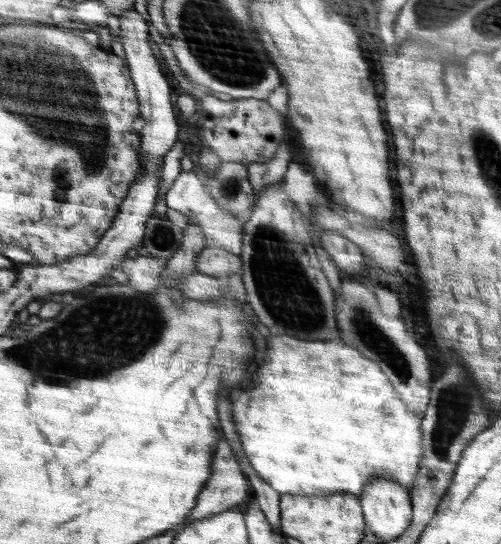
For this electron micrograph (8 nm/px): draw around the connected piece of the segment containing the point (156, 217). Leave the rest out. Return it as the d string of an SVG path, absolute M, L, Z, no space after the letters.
M153 212L148 221L145 247L152 257L172 260L184 244L184 229L178 226L168 214Z

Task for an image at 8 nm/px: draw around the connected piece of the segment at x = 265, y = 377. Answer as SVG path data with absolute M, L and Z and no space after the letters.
M274 336L268 340L268 352L260 362L260 370L258 370L258 384L254 390L248 390L244 394L240 394L240 400L234 402L234 420L238 426L238 434L242 436L242 448L244 455L248 457L248 462L256 470L256 474L264 479L276 492L281 495L292 494L300 496L330 496L338 494L338 492L348 492L360 497L364 491L364 486L372 480L376 480L378 476L388 476L390 480L398 482L400 486L407 489L408 494L412 495L416 474L420 469L420 462L424 459L424 449L422 446L422 430L420 430L420 416L416 412L410 412L405 402L402 402L398 392L386 378L386 374L382 374L382 370L368 358L360 356L354 348L342 344L340 340L330 340L330 342L300 342L288 336Z

